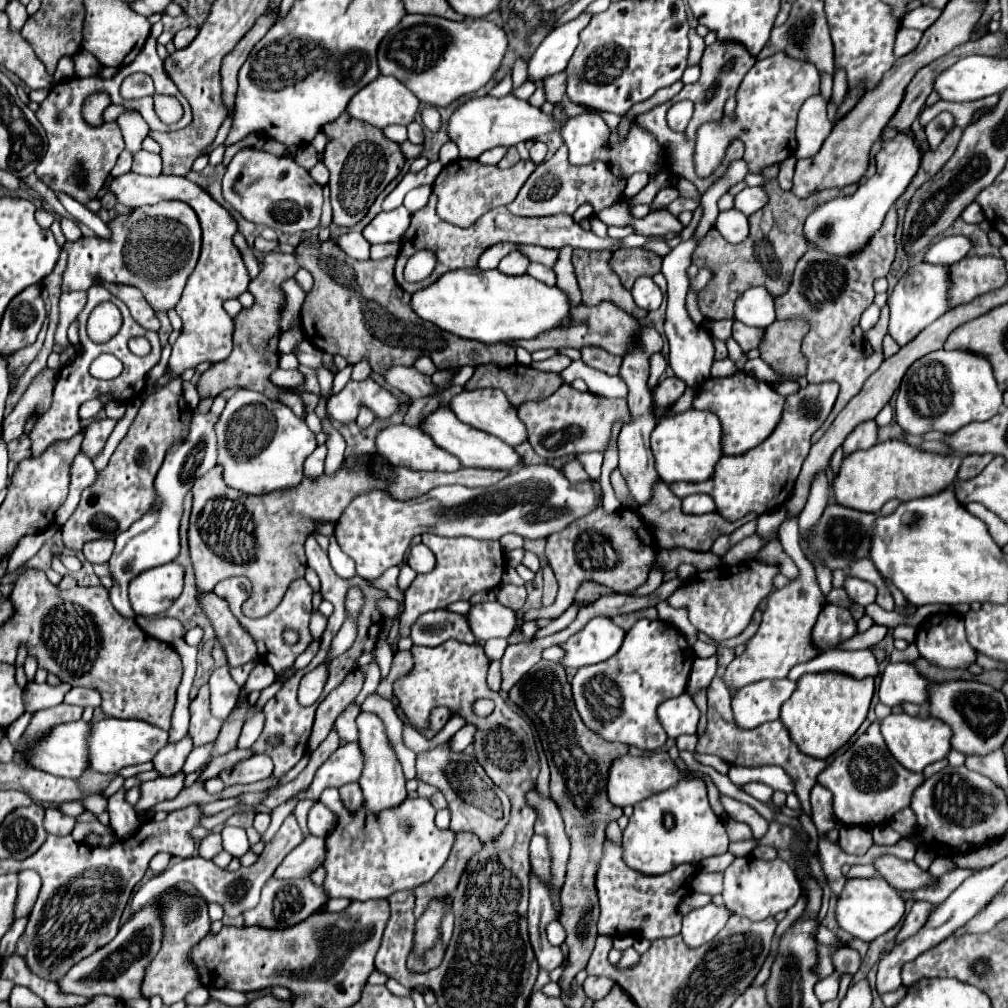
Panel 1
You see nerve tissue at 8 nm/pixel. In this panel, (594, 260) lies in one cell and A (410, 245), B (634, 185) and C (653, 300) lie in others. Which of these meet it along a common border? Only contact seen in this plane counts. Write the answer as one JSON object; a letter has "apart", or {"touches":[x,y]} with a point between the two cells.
{"A":{"touches":[592,250]},"B":"apart","C":{"touches":[636,303]}}

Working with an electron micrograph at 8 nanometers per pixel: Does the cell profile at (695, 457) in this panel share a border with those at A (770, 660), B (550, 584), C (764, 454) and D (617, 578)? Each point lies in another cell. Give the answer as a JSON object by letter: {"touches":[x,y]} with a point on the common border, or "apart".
{"A":"apart","B":"apart","C":{"touches":[701,480]},"D":"apart"}

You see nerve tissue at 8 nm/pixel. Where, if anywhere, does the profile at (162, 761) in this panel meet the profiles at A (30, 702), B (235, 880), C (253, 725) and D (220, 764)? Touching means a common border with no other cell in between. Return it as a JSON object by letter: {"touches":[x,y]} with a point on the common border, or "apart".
{"A":"apart","B":"apart","C":"apart","D":"apart"}

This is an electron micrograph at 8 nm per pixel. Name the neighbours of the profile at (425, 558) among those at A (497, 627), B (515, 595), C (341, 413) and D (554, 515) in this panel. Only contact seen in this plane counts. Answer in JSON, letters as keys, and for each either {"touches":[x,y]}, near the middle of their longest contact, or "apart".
{"A":"apart","B":"apart","C":"apart","D":{"touches":[407,551]}}

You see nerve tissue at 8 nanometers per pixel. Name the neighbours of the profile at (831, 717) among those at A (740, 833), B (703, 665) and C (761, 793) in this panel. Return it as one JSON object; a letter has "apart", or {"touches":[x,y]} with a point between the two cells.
{"A":"apart","B":"apart","C":"apart"}

